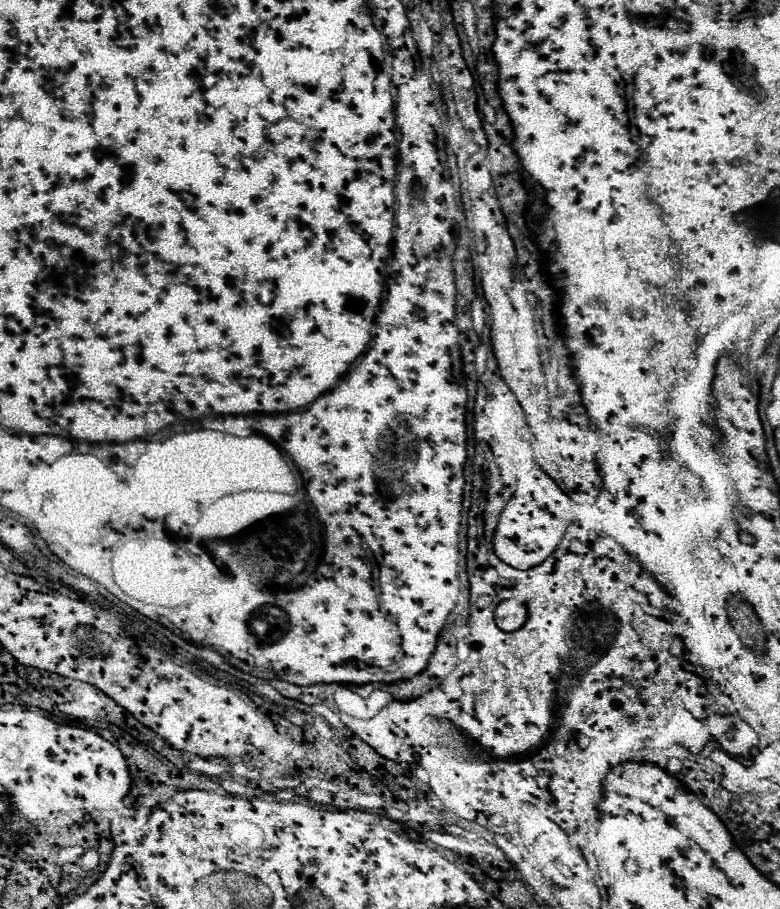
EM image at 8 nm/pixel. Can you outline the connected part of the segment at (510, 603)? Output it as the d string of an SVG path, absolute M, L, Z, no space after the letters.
M504 600L496 608L496 624L504 632L520 628L526 620L526 604L522 600Z

